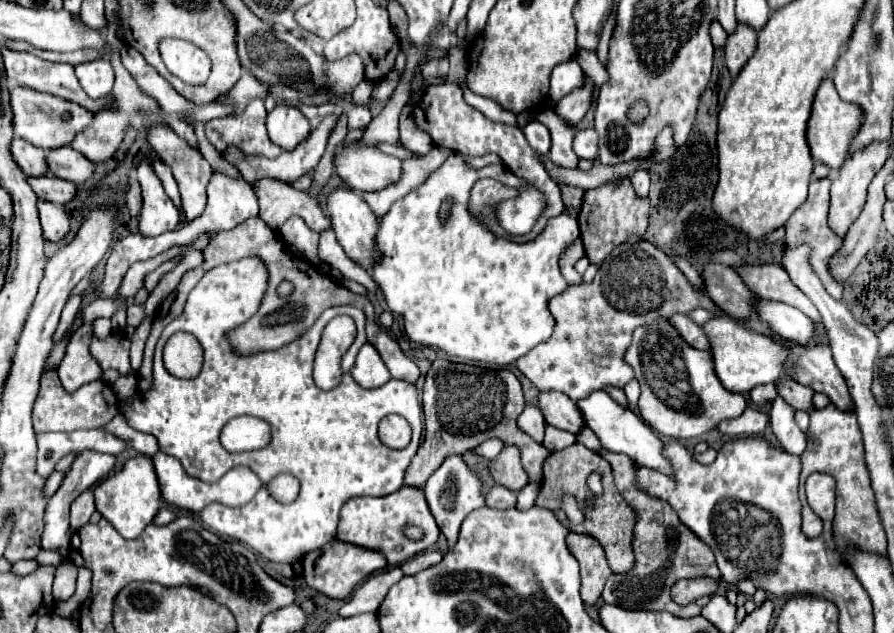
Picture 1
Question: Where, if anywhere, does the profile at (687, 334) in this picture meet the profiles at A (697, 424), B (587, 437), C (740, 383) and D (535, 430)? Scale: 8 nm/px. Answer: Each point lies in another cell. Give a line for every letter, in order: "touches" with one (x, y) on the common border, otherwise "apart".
A: touches (683, 339)
B: apart
C: touches (706, 337)
D: apart

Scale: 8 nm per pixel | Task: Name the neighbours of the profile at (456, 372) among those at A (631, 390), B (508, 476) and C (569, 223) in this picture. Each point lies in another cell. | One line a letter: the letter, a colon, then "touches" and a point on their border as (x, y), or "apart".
A: apart
B: touches (520, 459)
C: touches (474, 362)

